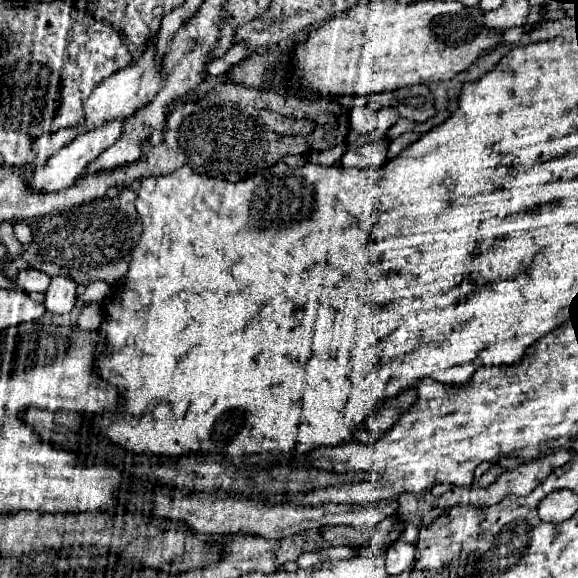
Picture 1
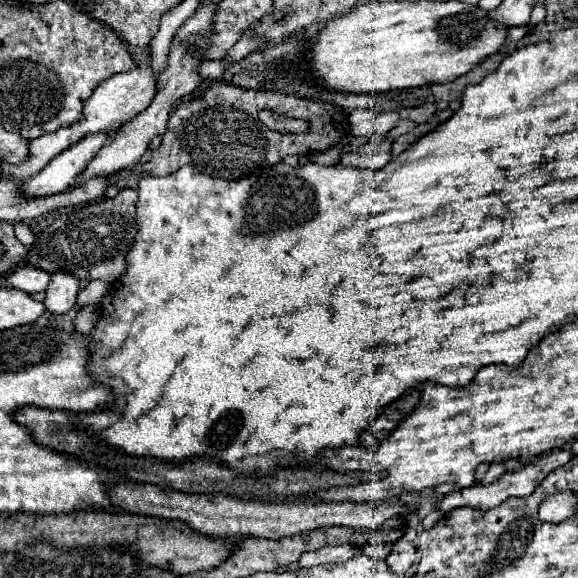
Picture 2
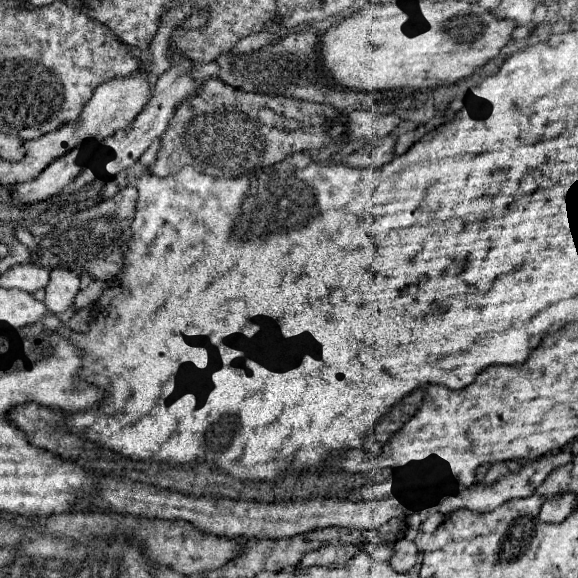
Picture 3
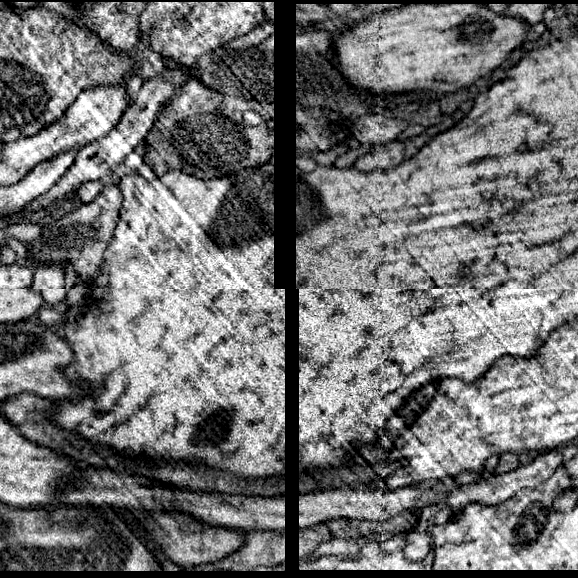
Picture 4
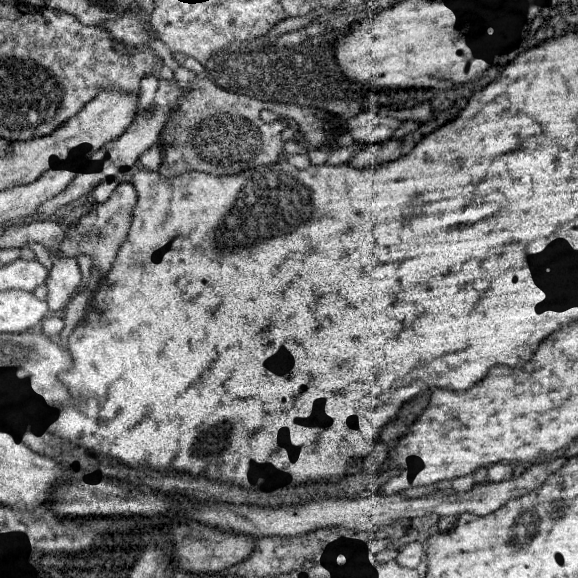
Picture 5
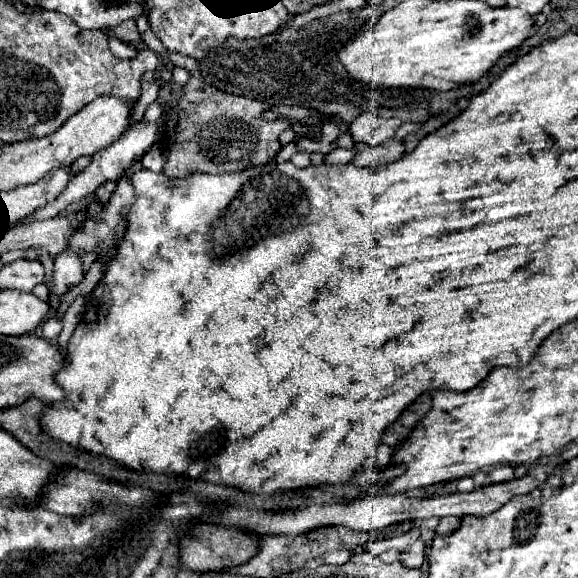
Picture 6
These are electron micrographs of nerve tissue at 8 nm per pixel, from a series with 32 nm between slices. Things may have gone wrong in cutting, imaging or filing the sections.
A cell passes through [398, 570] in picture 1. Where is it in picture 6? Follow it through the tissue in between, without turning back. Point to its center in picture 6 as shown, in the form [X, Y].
[415, 555]

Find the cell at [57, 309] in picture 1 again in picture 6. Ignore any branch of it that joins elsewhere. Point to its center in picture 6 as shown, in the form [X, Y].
[69, 273]

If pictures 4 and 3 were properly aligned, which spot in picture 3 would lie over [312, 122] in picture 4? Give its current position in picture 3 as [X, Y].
[305, 119]

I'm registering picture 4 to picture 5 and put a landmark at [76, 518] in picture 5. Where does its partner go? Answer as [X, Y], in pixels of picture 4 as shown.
[72, 510]

